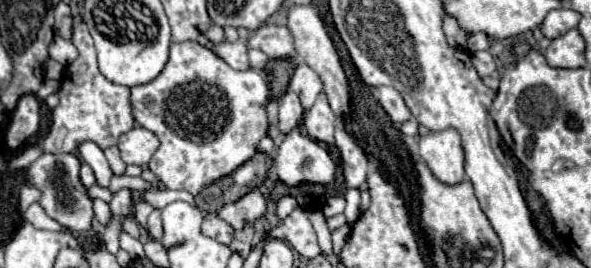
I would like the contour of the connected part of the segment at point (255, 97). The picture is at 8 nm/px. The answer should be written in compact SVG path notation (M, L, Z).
M194 41L170 45L170 59L162 69L162 73L146 85L136 85L132 89L130 101L134 109L134 119L148 131L156 133L160 139L160 147L150 159L150 171L168 189L186 189L192 195L198 195L204 185L232 173L238 165L248 161L256 153L256 143L262 137L266 137L268 85L262 79L262 75L252 69L248 71L232 69L214 51Z

